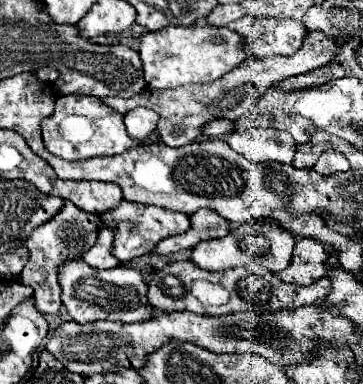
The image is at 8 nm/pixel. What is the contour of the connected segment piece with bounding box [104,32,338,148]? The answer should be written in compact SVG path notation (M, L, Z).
M310 32L308 38L304 40L302 50L298 50L292 56L270 56L270 58L262 58L262 60L248 60L244 64L238 66L238 70L228 72L224 78L218 78L216 82L208 82L208 84L200 84L200 86L180 86L180 88L172 88L172 90L152 90L152 88L144 88L140 94L132 96L132 98L106 98L104 104L134 104L134 108L144 106L154 110L160 120L158 120L158 134L160 140L166 146L178 148L178 146L186 146L194 140L198 140L204 132L204 126L212 120L218 118L226 118L226 120L238 120L242 118L250 106L274 84L274 82L282 82L284 78L290 76L298 76L304 72L310 72L314 68L326 66L334 56L336 56L336 42L334 38L328 38L326 34L316 34Z

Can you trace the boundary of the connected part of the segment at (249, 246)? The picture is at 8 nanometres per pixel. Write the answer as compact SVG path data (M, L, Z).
M250 222L238 226L234 232L220 240L204 240L192 250L192 260L200 264L204 270L228 270L236 266L244 266L250 262L256 262L272 272L280 272L290 264L292 258L292 248L296 240L288 230L280 230L280 226L272 222Z

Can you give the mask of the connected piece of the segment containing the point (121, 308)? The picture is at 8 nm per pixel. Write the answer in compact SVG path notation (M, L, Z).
M84 260L64 262L60 266L62 304L78 324L96 320L120 320L120 322L144 322L152 318L152 306L146 298L146 282L136 268L116 266L112 270L98 270Z

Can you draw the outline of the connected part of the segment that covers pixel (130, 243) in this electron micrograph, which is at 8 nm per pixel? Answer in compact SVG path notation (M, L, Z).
M122 200L122 206L112 210L112 214L100 216L102 226L104 226L104 222L120 222L120 230L116 230L116 242L114 242L114 250L112 250L120 262L130 262L138 256L152 252L160 240L174 236L174 234L182 234L190 226L190 218L186 214L156 208L156 206L140 206L136 202L124 202L124 200Z

